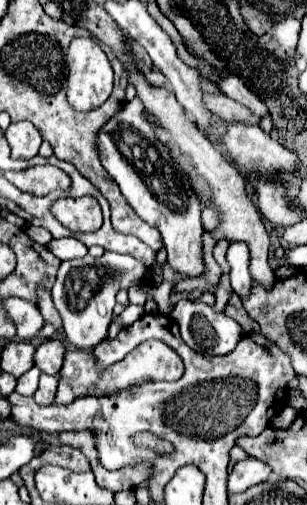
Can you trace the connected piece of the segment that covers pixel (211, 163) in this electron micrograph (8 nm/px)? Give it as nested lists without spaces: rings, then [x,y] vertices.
[[[130,68],[130,82],[136,86],[138,96],[144,104],[144,112],[154,116],[162,128],[156,128],[156,134],[160,134],[160,140],[164,140],[164,144],[170,148],[172,156],[176,156],[180,160],[180,164],[184,164],[184,168],[188,168],[188,176],[192,180],[192,188],[196,188],[196,194],[200,196],[200,202],[206,206],[216,208],[224,220],[220,222],[220,228],[206,232],[202,237],[203,258],[206,271],[203,276],[197,278],[186,278],[174,286],[170,295],[170,308],[173,310],[176,302],[182,298],[189,298],[190,292],[200,289],[207,292],[218,284],[222,275],[222,270],[213,257],[214,244],[222,238],[226,240],[244,240],[252,252],[252,278],[264,286],[270,286],[276,278],[274,272],[268,266],[268,248],[270,248],[270,238],[268,232],[262,224],[260,212],[256,210],[256,206],[250,202],[250,198],[246,196],[246,182],[242,178],[242,174],[234,168],[232,162],[228,162],[220,152],[216,152],[216,148],[212,148],[212,144],[202,136],[202,132],[196,128],[196,124],[186,116],[184,108],[180,108],[178,100],[174,98],[172,92],[168,92],[166,88],[154,88],[150,86],[142,76],[138,76],[136,70]]]

